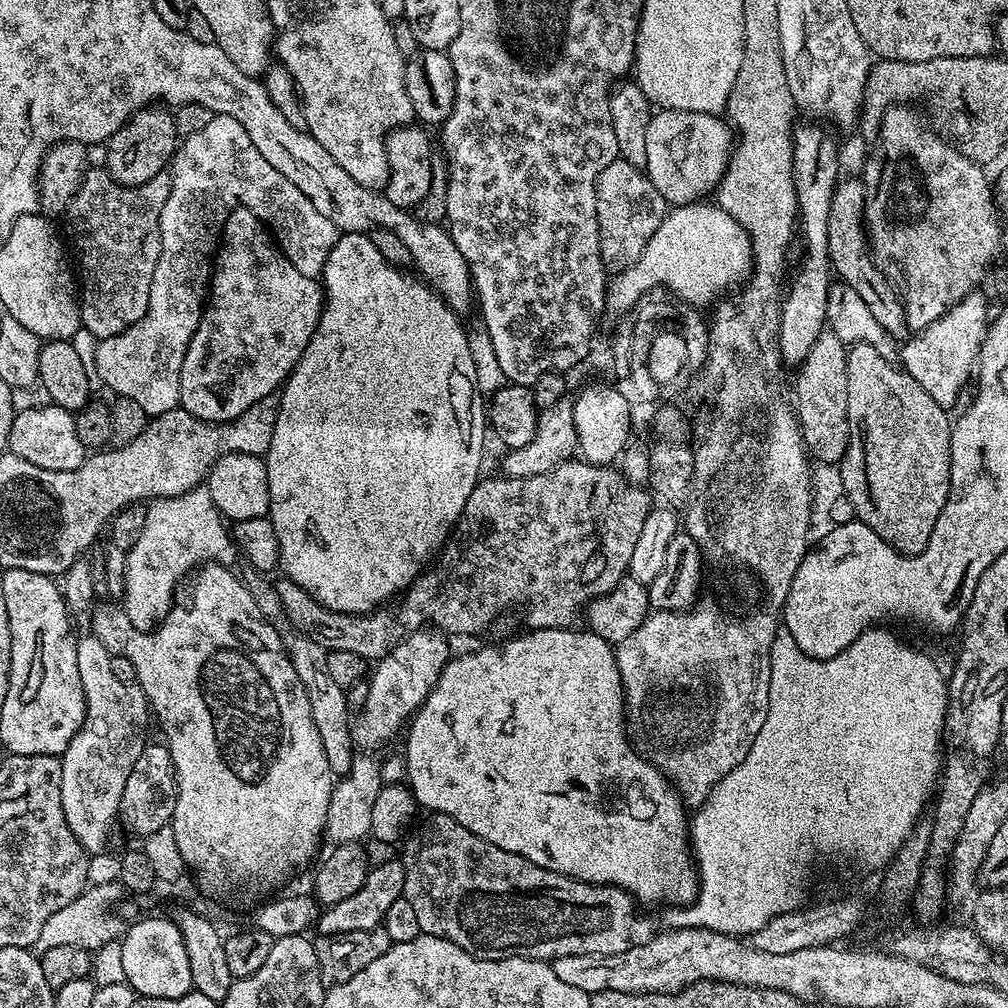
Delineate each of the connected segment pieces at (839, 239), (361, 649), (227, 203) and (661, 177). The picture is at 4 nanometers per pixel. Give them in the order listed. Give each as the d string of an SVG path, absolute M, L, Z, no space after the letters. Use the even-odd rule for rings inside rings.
M859 179L839 181L840 196L832 194L836 208L830 206L828 215L828 258L835 275L841 281L850 282L854 291L866 302L866 306L876 315L878 323L888 332L889 337L896 338L906 332L904 305L891 281L880 272L870 256L869 241L866 239L864 219L864 197ZM840 224L844 227L840 228ZM865 259L865 260L864 260Z
M573 458L566 461L565 464L557 464L554 470L550 470L546 474L534 474L530 478L497 474L493 480L484 478L477 483L475 490L470 494L470 498L466 498L466 506L462 510L458 522L452 527L452 535L444 541L444 547L440 549L434 563L425 567L424 571L414 578L414 582L409 584L391 602L385 602L370 612L335 612L322 606L319 600L315 600L306 590L302 590L302 586L298 586L294 581L287 578L281 579L281 584L277 583L275 590L284 611L284 620L287 623L292 623L289 625L295 631L306 634L314 642L321 644L328 652L350 651L352 654L360 655L367 662L382 659L386 654L390 654L390 650L394 650L394 646L401 644L410 634L414 634L419 628L427 628L429 625L433 628L439 628L449 637L476 636L479 632L486 631L487 628L491 629L496 621L505 615L504 611L514 607L515 604L524 604L524 620L528 623L529 629L567 628L575 625L576 615L579 612L581 615L591 600L597 600L599 596L604 596L610 590L614 590L614 586L618 586L618 582L625 579L631 566L631 558L633 557L634 546L637 545L638 534L642 531L643 523L646 522L649 511L649 493L641 485L626 479L623 471L616 466L589 464L583 458Z
M219 114L213 115L209 124L203 130L198 130L198 134L183 137L179 141L175 156L172 158L170 175L172 178L170 198L166 198L166 206L162 206L162 214L160 215L160 253L158 254L158 266L154 266L154 282L150 282L150 298L148 299L146 314L141 320L134 322L126 330L122 330L122 334L106 338L96 345L96 375L99 382L104 383L117 397L124 397L138 403L142 406L142 410L145 411L148 418L161 416L180 407L182 358L186 358L186 346L190 346L190 338L194 338L194 330L198 328L198 322L204 317L206 297L212 283L214 257L218 251L220 234L224 231L224 219L232 209L238 207L248 208L255 216L259 216L260 221L264 223L265 229L271 233L280 251L284 253L284 257L294 266L294 270L298 270L307 276L319 277L323 273L326 258L342 235L340 229L334 226L334 222L330 222L330 218L326 218L323 214L318 214L318 210L314 210L310 198L306 198L306 194L302 194L302 190L298 190L298 186L294 186L294 182L290 182L290 178L278 174L278 170L274 170L274 166L270 166L270 162L266 162L266 158L262 158L262 154L258 154L258 146L254 146L254 142L250 142L250 134L246 134L246 130L242 126L242 122L238 122L238 118L230 118Z
M661 108L653 111L646 131L646 171L668 205L694 204L717 187L733 147L733 129L719 115Z

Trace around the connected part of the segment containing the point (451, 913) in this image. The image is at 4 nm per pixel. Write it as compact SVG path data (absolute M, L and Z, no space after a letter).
M444 812L431 813L427 818L402 844L402 898L414 906L423 935L446 938L483 960L521 956L545 962L566 958L566 954L622 954L652 940L651 918L639 916L636 897L615 884L587 884L546 870L510 850L502 850L502 846L494 846L494 842L486 842L486 838L478 838Z

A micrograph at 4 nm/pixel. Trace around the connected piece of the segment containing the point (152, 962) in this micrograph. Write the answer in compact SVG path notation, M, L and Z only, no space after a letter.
M148 916L137 924L129 923L122 939L120 947L120 968L124 971L122 980L128 984L137 997L149 996L150 998L182 998L193 991L190 978L190 958L186 958L186 942L182 942L182 934L178 926L170 918L164 920L160 916Z

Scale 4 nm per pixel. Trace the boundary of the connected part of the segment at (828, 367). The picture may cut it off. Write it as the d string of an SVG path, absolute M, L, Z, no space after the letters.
M825 330L815 339L814 346L807 352L797 369L796 400L794 411L803 434L804 445L809 455L826 464L841 463L849 446L849 380L847 345L844 345L832 331Z

